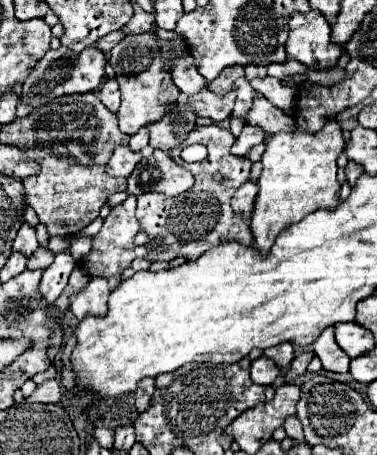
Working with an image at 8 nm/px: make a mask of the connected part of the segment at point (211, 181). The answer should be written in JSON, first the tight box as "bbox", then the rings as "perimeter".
{"bbox":[136,125,252,261],"perimeter":[[[218,125],[208,127],[196,127],[186,139],[184,145],[178,149],[178,153],[192,143],[202,143],[208,149],[208,157],[202,163],[182,163],[194,177],[194,187],[186,191],[186,195],[178,197],[164,197],[160,193],[144,193],[138,197],[136,207],[136,219],[142,225],[142,231],[146,231],[150,237],[160,237],[162,243],[154,243],[150,247],[168,251],[176,249],[180,255],[186,257],[186,261],[198,259],[204,251],[210,247],[216,247],[224,241],[238,241],[242,245],[252,243],[252,231],[246,219],[234,215],[230,207],[230,199],[234,191],[250,181],[250,169],[252,161],[246,157],[234,157],[230,153],[230,147],[234,145],[236,137],[228,129],[220,129]]]}

